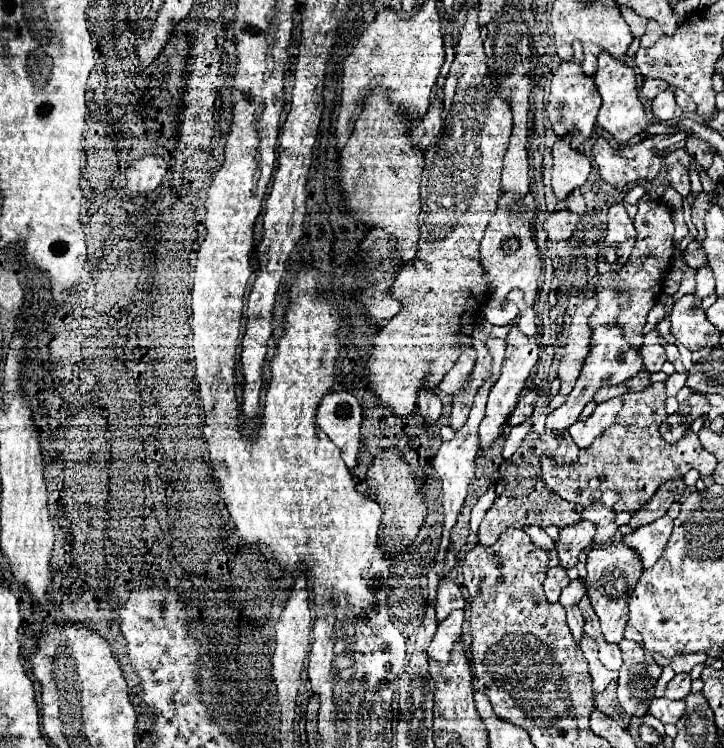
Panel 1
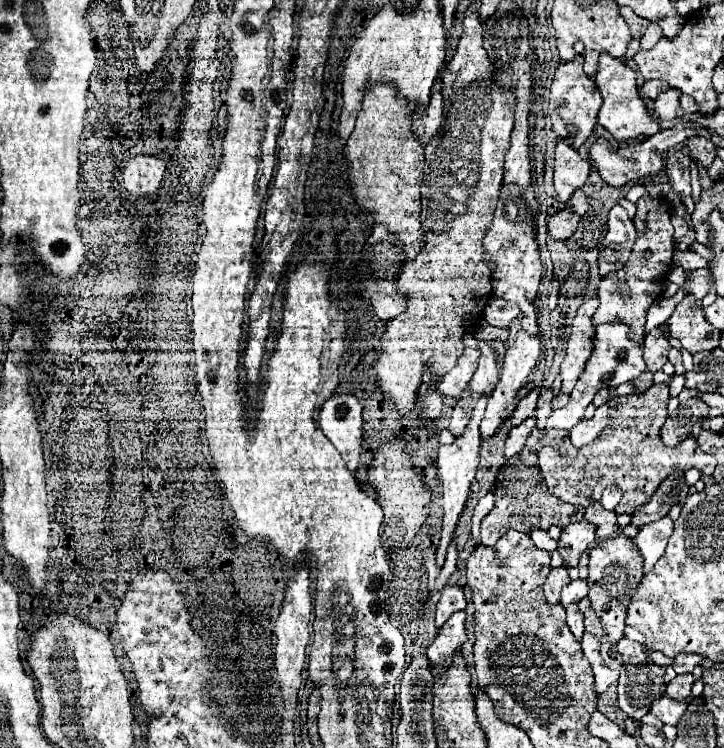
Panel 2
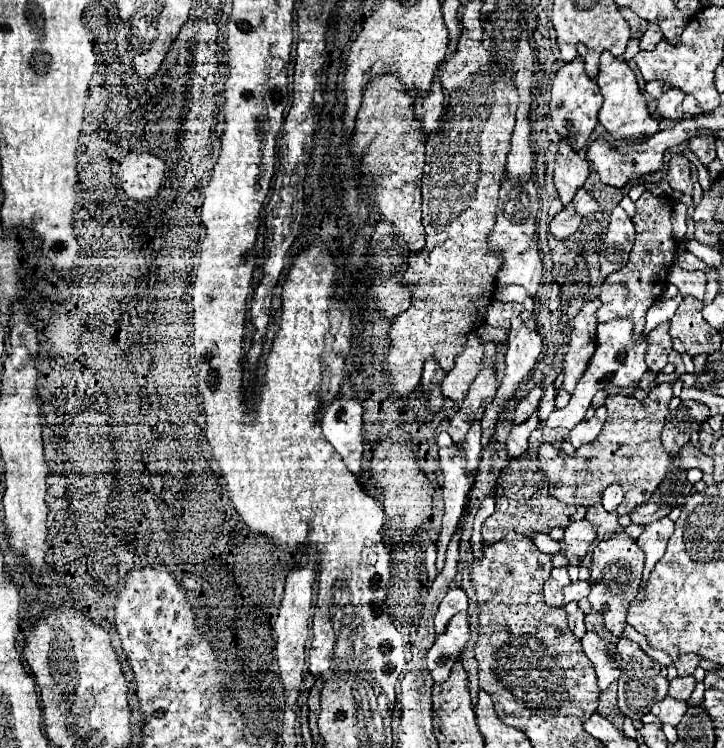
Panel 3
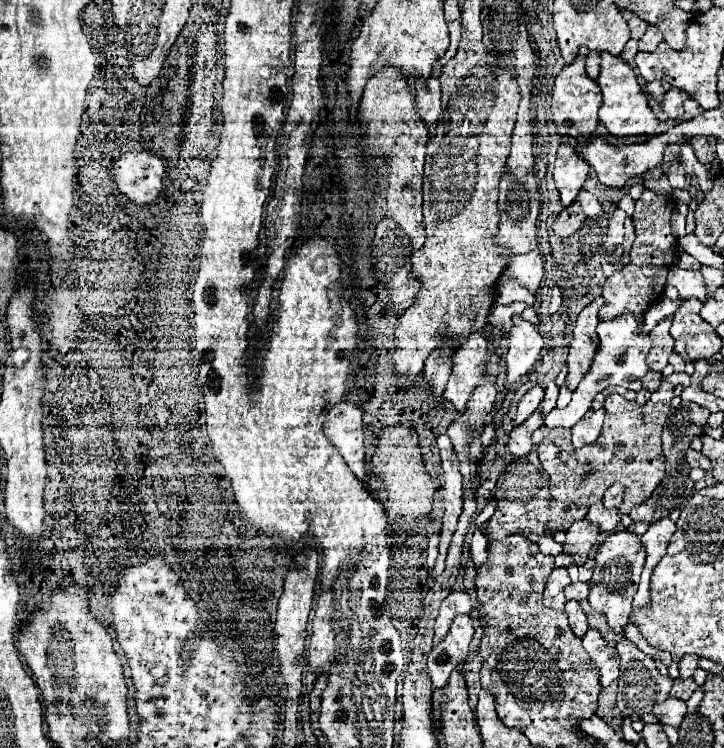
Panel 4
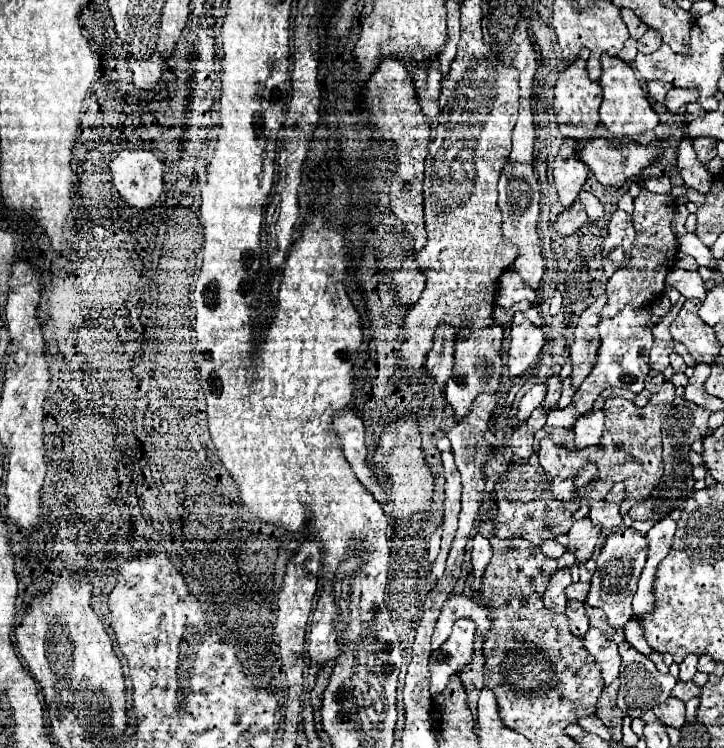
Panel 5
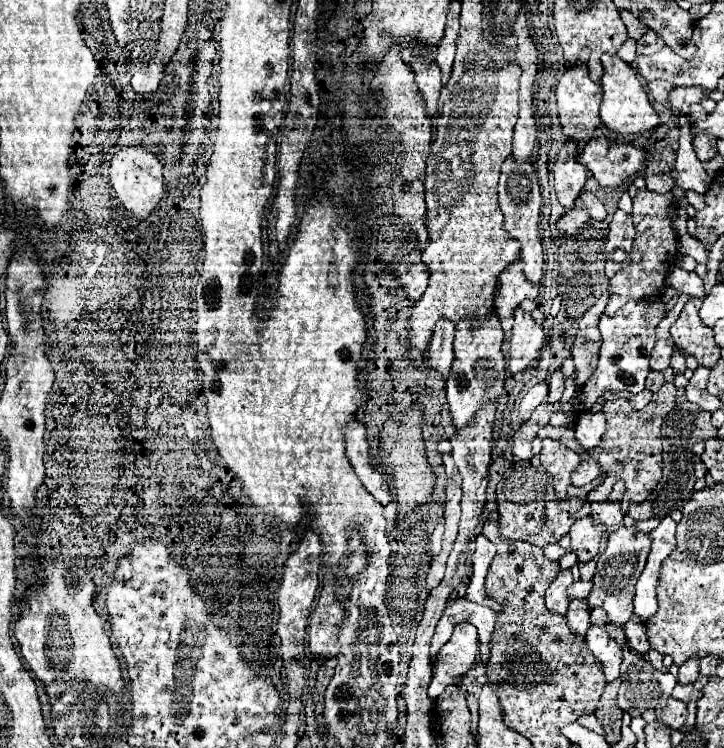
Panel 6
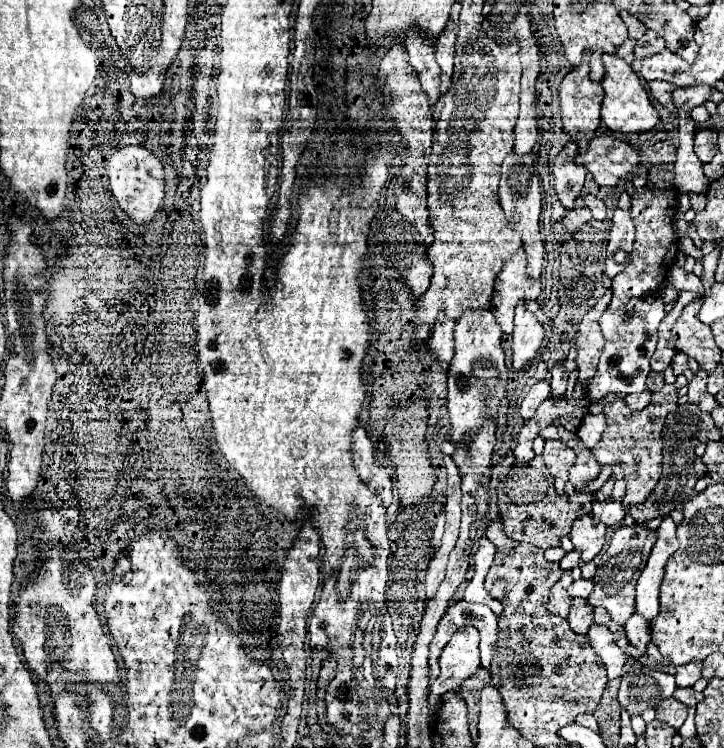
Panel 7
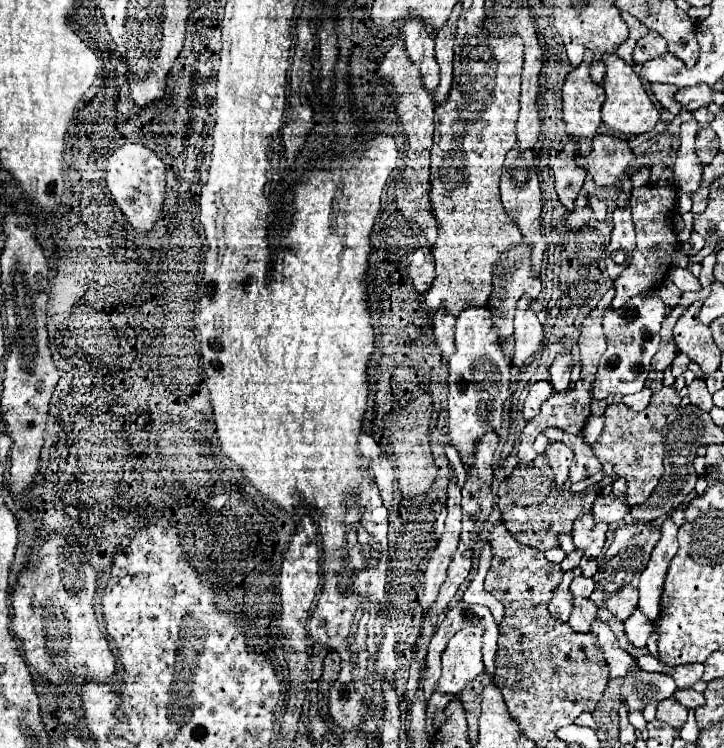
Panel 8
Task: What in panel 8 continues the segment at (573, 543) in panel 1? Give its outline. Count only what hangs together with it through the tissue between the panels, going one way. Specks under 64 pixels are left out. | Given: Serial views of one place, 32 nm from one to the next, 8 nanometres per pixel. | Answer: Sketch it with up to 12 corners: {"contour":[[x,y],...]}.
{"contour":[[592,514],[574,522],[574,546],[592,560],[602,552],[608,526]]}

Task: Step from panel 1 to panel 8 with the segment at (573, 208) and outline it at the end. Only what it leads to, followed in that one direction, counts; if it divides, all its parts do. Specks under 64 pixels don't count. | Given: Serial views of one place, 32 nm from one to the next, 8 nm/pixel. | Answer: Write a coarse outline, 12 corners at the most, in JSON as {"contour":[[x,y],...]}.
{"contour":[[588,196],[594,218],[606,220],[608,208],[600,198]]}

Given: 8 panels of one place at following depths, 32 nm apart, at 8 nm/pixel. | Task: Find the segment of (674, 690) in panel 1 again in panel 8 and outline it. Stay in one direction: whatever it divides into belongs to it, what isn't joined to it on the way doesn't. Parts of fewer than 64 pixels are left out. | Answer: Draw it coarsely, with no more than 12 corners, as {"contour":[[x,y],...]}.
{"contour":[[692,688],[676,690],[674,698],[686,708],[704,704],[704,696]]}

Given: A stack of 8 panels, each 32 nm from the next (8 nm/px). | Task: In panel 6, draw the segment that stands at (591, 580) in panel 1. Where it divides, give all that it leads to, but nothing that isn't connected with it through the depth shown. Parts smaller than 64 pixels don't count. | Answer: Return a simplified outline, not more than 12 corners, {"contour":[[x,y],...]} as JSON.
{"contour":[[620,526],[598,556],[586,600],[630,620],[648,534]]}

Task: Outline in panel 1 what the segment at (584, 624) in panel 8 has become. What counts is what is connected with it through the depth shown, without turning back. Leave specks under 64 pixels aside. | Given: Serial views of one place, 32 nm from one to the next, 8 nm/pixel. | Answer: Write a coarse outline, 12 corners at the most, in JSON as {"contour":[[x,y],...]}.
{"contour":[[568,606],[568,628],[574,640],[582,638],[584,618],[578,606]]}

